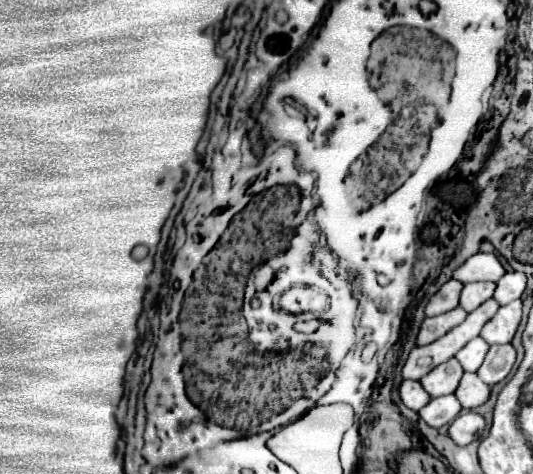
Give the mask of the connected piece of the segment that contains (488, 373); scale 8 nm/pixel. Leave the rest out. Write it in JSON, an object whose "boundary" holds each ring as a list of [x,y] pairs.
{"boundary":[[[512,344],[492,346],[484,358],[484,364],[478,370],[478,376],[492,386],[502,382],[512,372],[514,364],[516,364],[516,350]]]}

